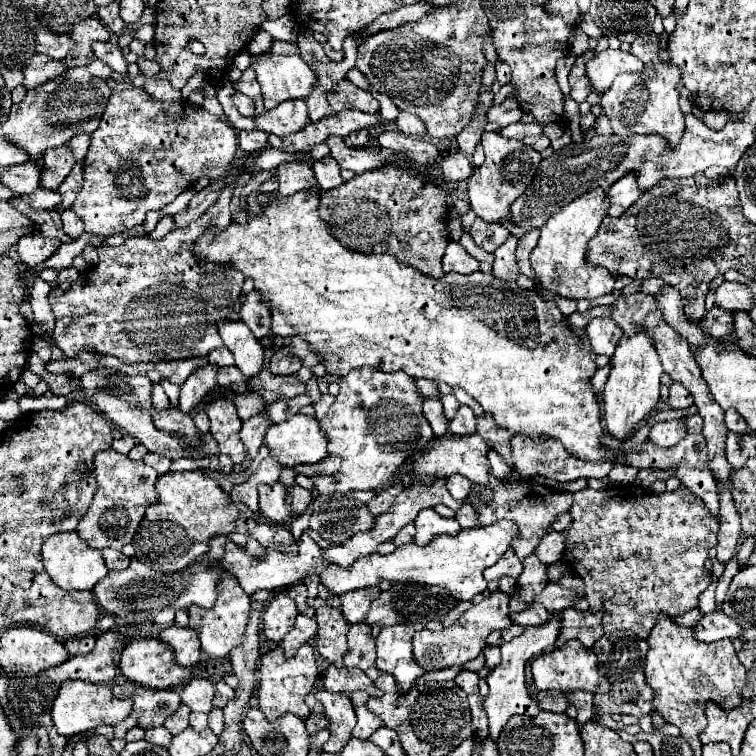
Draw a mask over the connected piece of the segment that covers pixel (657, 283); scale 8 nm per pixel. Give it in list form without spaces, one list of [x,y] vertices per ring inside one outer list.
[[[651,278],[641,281],[641,291],[647,294],[656,295],[665,286],[660,278]]]

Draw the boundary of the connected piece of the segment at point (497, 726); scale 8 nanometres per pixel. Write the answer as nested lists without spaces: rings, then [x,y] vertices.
[[[551,614],[551,618],[545,624],[529,626],[529,628],[525,628],[525,632],[521,636],[517,636],[511,642],[501,646],[501,664],[497,664],[491,670],[491,674],[487,676],[489,696],[483,702],[483,710],[485,710],[487,720],[489,720],[489,738],[497,740],[503,726],[507,724],[507,720],[515,714],[525,714],[525,716],[539,714],[539,706],[527,694],[523,666],[527,660],[537,658],[547,646],[555,646],[557,638],[559,638],[559,620],[561,620],[561,614]]]

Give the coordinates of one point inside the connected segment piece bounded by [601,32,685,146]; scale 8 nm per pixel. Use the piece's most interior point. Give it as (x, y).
(647, 102)

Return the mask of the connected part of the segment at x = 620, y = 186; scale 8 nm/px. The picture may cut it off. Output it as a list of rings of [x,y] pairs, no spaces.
[[[629,172],[623,178],[619,178],[609,188],[607,196],[611,198],[611,206],[609,206],[607,214],[609,216],[621,216],[629,206],[633,206],[643,196],[643,190],[637,184],[637,174]]]

